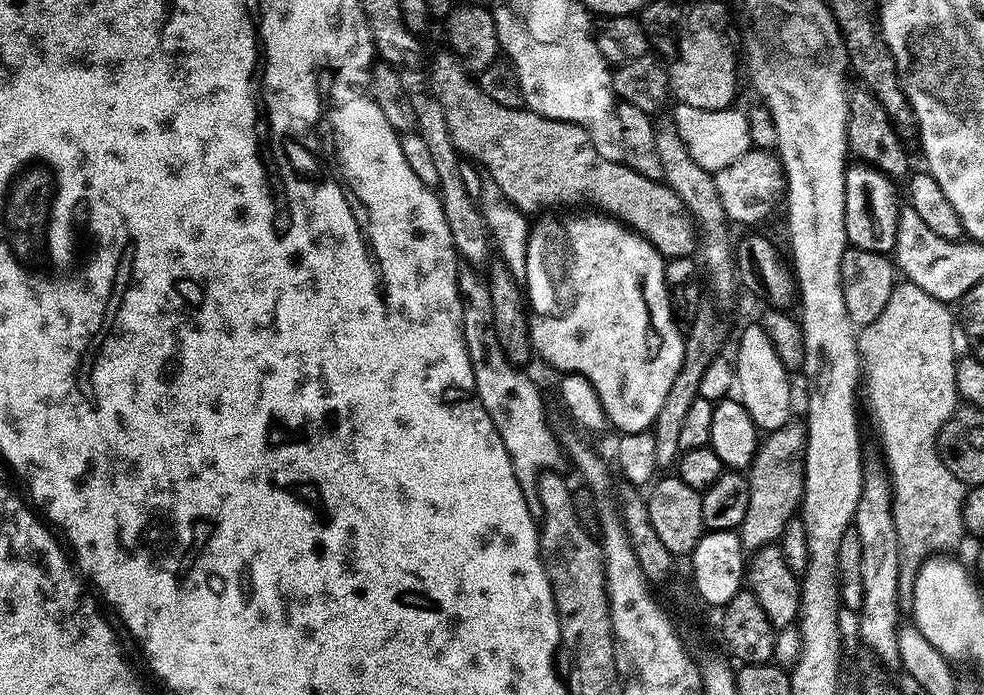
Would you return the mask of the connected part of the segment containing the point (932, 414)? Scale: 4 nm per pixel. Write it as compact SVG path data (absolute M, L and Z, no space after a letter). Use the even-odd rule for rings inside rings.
M900 282L897 283L890 294L890 298L886 302L886 310L882 310L882 314L878 314L878 318L873 324L863 325L856 337L856 350L860 353L862 361L862 384L865 389L868 387L868 408L872 411L872 420L876 423L876 432L880 435L880 444L884 447L885 454L888 455L889 473L887 472L887 475L890 477L893 524L897 532L900 563L903 571L908 574L915 573L925 560L937 554L951 553L953 551L951 548L958 547L960 539L966 536L963 524L963 504L966 485L947 469L947 466L940 460L937 452L937 436L940 435L942 427L947 424L958 407L958 393L956 388L958 351L956 352L956 344L952 341L952 324L954 328L954 312L951 307L945 306L938 298L926 294L926 290L922 290L918 286L907 282Z

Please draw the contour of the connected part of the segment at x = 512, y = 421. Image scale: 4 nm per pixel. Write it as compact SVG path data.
M472 270L461 271L460 300L464 304L464 341L474 370L476 393L480 395L485 410L490 414L506 446L506 454L510 454L518 486L522 486L522 494L529 501L535 502L538 498L540 473L561 467L562 449L556 440L553 425L548 422L548 416L544 413L544 400L540 397L539 386L524 373L527 371L513 366L498 346L498 338L492 329L488 285L475 274L477 273Z

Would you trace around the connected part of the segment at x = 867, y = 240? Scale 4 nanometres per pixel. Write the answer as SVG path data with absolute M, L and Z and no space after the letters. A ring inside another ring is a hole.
M863 162L849 167L848 173L844 176L844 193L846 194L844 225L851 247L885 254L893 251L898 215L895 187L897 188L897 185L876 167Z

